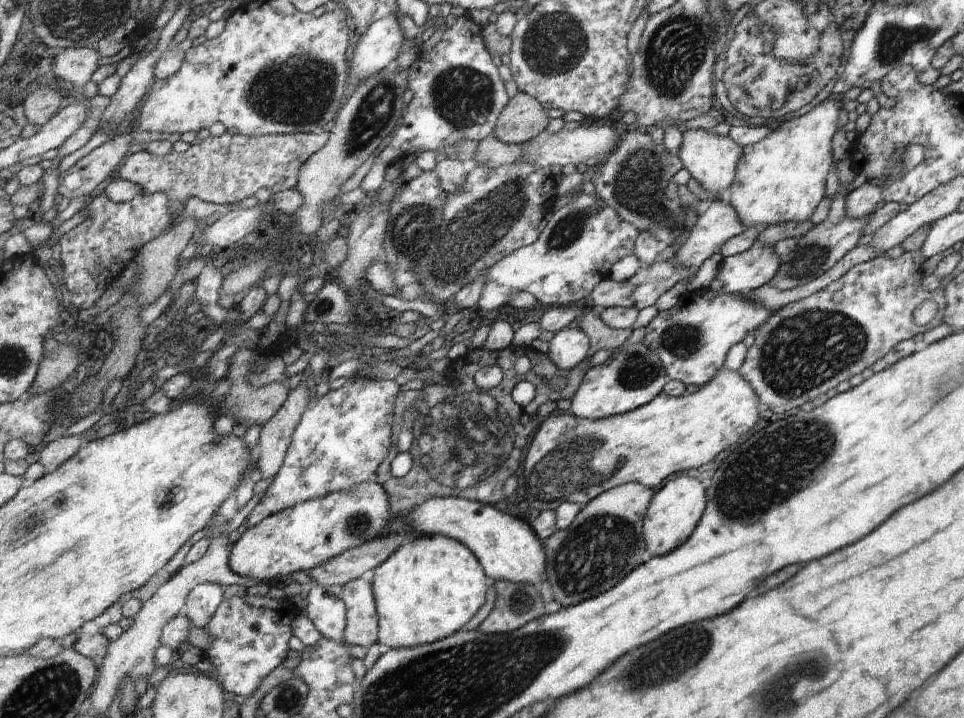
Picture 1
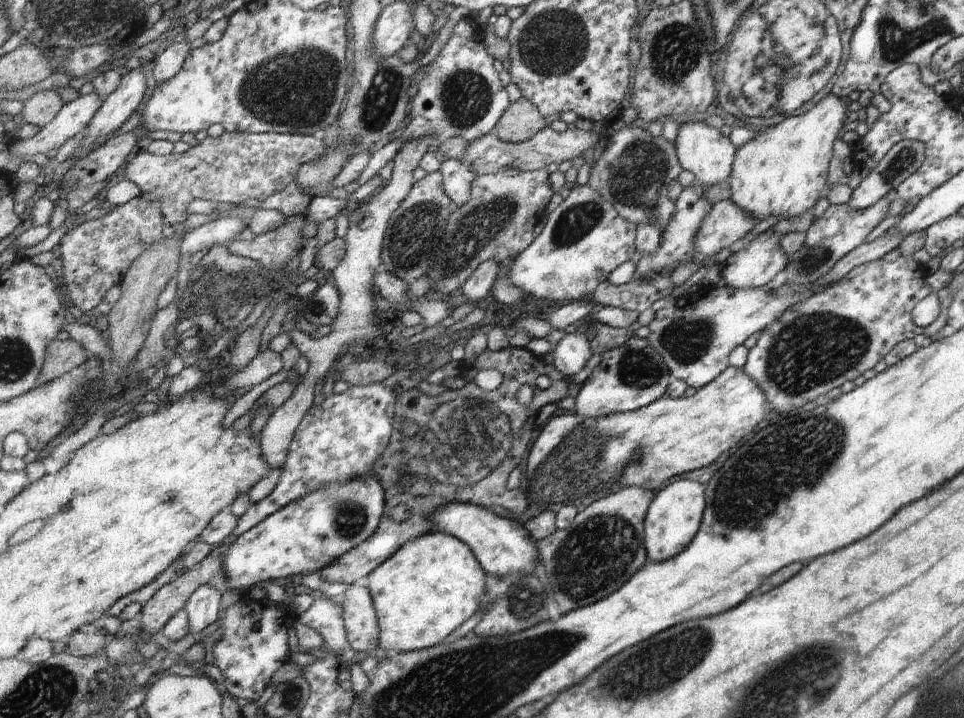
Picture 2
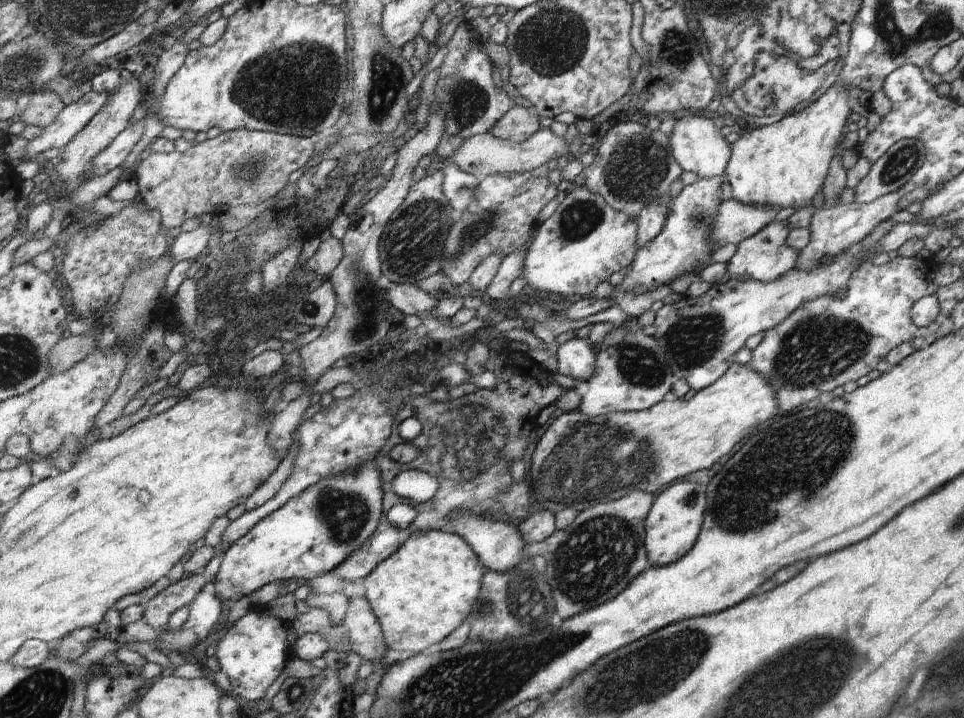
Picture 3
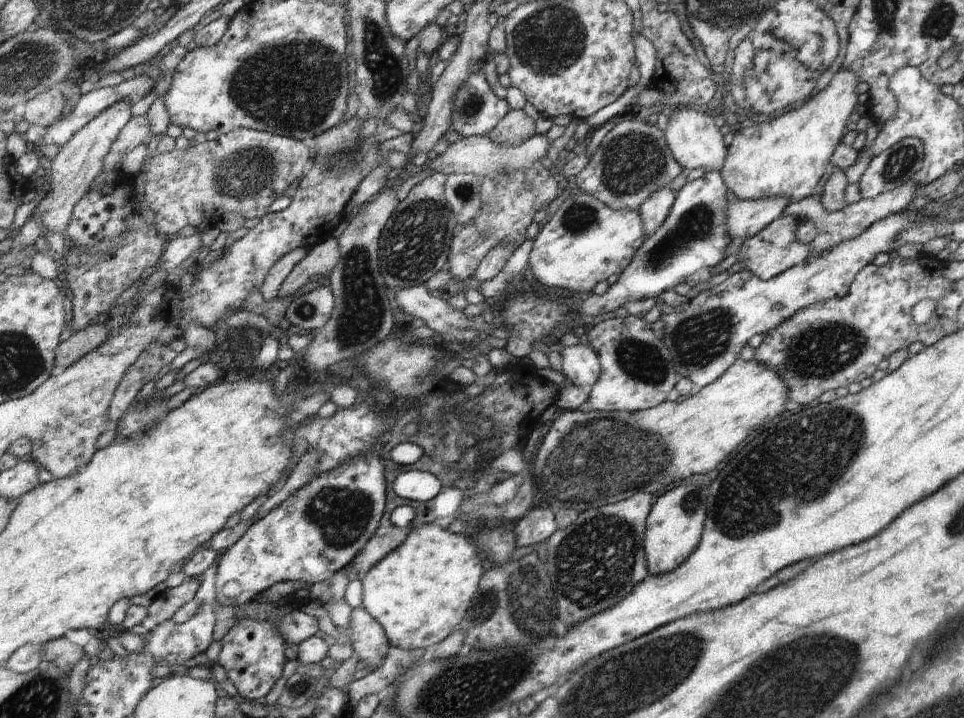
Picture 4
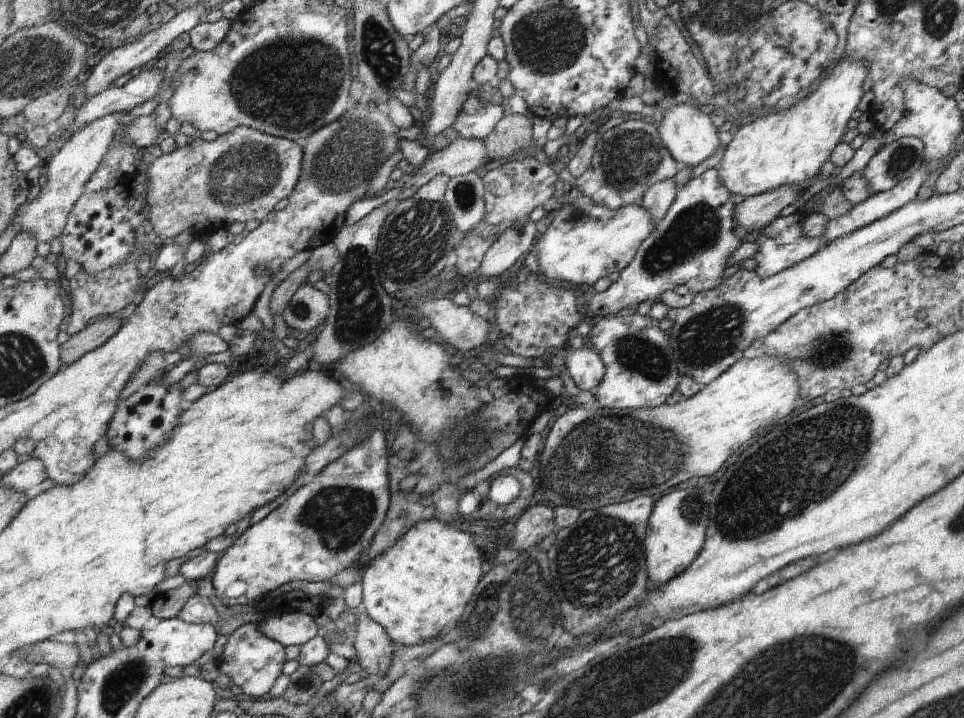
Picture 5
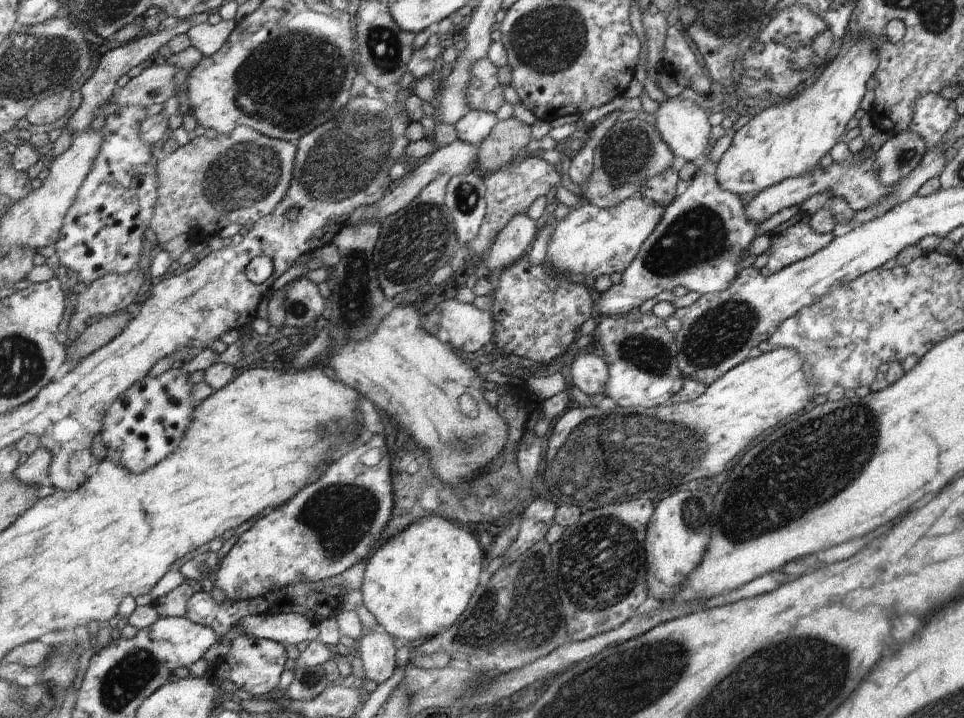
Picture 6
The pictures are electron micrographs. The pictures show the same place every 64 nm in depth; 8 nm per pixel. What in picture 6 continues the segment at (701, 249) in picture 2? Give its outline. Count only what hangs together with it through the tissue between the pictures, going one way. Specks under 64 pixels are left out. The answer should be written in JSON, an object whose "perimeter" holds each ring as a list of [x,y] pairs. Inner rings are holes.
{"perimeter":[[[851,153],[843,161],[833,161],[827,167],[817,164],[817,166],[796,177],[786,178],[773,186],[759,191],[757,196],[746,204],[748,207],[748,221],[754,225],[759,225],[782,208],[787,208],[787,206],[799,207],[807,198],[811,198],[815,194],[821,194],[825,190],[831,191],[835,197],[842,198],[854,212],[869,208],[889,199],[894,194],[896,184],[885,186],[878,181],[872,167],[872,158],[873,154],[870,157],[860,160],[857,159],[854,153]]]}

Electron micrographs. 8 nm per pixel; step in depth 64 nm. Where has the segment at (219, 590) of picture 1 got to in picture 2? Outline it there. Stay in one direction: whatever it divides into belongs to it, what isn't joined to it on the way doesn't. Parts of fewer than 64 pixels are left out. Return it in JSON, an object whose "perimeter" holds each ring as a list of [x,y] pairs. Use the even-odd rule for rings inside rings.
{"perimeter":[[[211,585],[200,586],[189,599],[185,610],[188,612],[188,630],[194,636],[201,636],[216,626],[220,618],[222,591]]]}

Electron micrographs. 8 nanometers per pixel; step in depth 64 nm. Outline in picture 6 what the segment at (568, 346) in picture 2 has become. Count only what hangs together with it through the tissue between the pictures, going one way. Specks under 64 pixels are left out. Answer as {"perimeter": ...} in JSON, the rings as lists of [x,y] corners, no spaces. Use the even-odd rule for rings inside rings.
{"perimeter":[[[588,352],[580,355],[571,364],[574,384],[590,397],[605,392],[610,377],[610,368],[603,357]]]}

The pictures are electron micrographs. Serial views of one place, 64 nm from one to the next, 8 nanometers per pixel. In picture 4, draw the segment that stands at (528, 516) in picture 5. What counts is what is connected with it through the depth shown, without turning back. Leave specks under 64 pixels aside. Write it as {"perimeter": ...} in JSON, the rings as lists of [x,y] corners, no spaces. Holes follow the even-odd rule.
{"perimeter":[[[532,509],[515,527],[519,549],[545,542],[557,528],[556,514],[551,509]]]}

